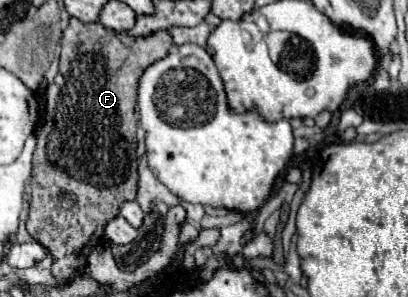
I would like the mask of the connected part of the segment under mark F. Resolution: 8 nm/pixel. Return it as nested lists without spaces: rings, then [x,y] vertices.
[[[70,19],[68,29],[62,35],[62,53],[60,53],[60,73],[56,75],[56,79],[48,85],[46,89],[46,121],[38,133],[38,145],[34,151],[34,163],[32,163],[32,195],[30,195],[30,213],[28,213],[28,221],[26,221],[26,229],[28,233],[42,243],[50,253],[52,253],[52,273],[56,279],[60,281],[70,281],[70,277],[76,271],[84,271],[86,267],[86,259],[92,251],[92,247],[100,241],[104,243],[104,223],[108,223],[108,219],[114,219],[118,215],[120,203],[124,199],[134,199],[136,197],[136,187],[138,187],[138,163],[136,163],[136,93],[138,93],[138,79],[144,73],[144,69],[148,65],[152,65],[154,61],[162,59],[164,55],[168,55],[172,47],[172,37],[168,31],[156,31],[148,37],[132,37],[128,33],[116,33],[112,29],[102,27],[100,23],[80,23],[78,19]]]

